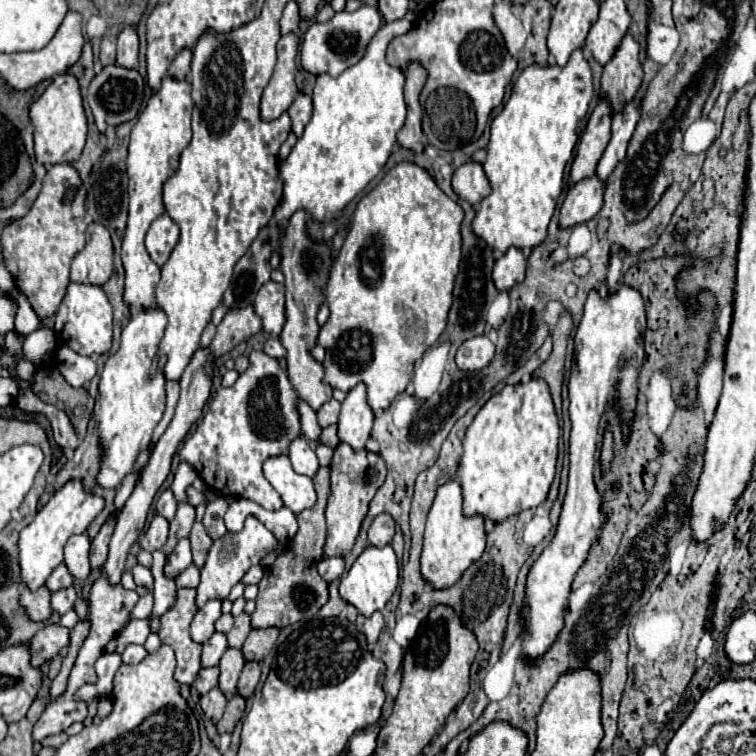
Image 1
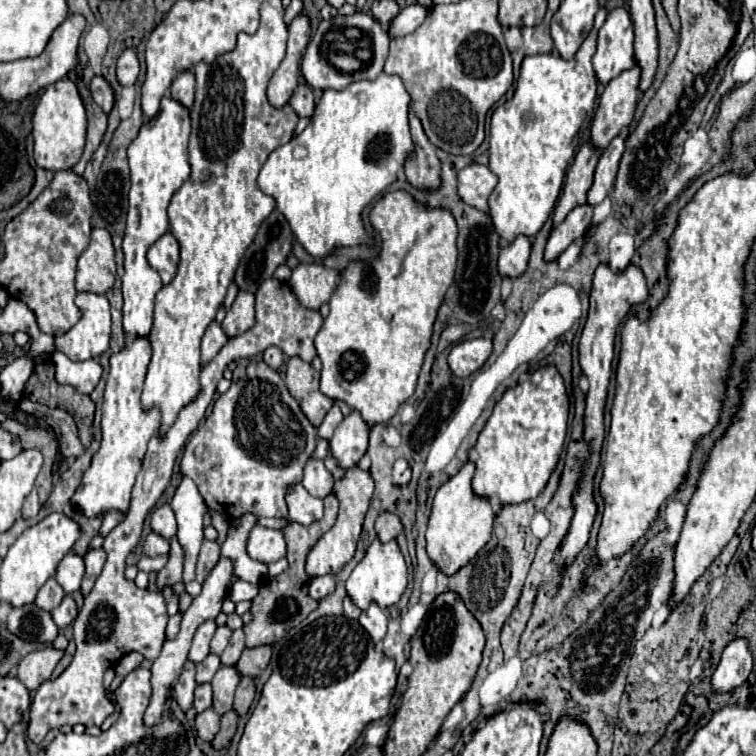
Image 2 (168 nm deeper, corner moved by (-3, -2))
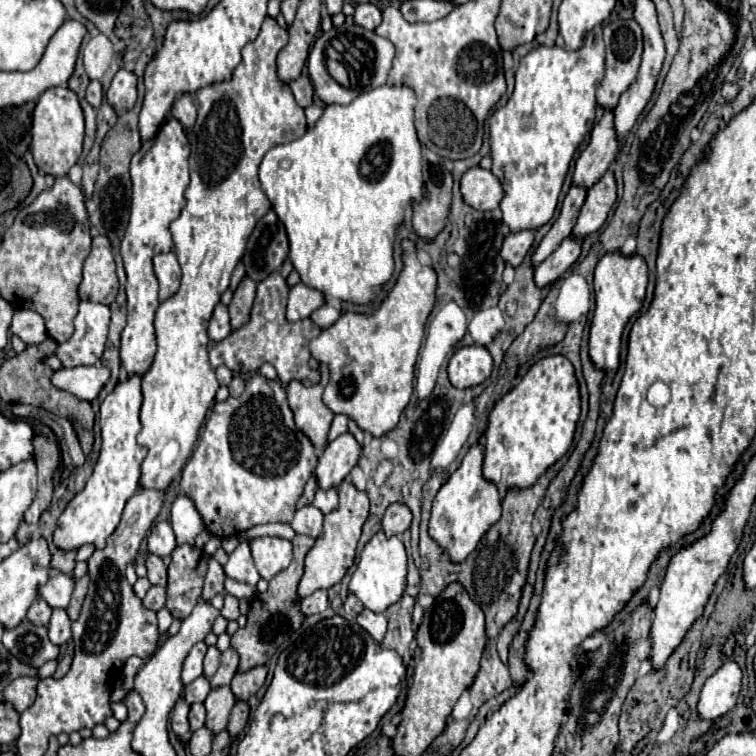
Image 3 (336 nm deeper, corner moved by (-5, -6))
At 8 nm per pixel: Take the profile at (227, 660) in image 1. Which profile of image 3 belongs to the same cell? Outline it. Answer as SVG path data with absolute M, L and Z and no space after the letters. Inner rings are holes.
M218 687L216 691L210 691L204 707L206 707L206 727L216 735L226 729L230 709L234 707L236 699L230 691L230 687Z

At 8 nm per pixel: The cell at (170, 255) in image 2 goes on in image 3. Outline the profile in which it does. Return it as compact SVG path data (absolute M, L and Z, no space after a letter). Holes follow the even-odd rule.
M160 253L154 257L154 273L160 283L160 301L166 301L172 297L178 287L180 287L180 265L176 261L176 255L170 253Z

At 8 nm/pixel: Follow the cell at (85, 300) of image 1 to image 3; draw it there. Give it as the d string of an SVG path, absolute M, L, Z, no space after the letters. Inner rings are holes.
M80 301L78 315L74 317L74 335L58 345L56 357L64 367L94 365L106 345L110 323L110 309L102 303Z

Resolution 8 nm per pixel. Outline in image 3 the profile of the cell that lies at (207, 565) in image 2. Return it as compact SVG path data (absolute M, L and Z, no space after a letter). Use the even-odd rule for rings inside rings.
M210 557L210 561L208 561L208 573L206 573L206 581L204 581L204 591L202 591L202 599L206 603L210 603L210 599L214 595L218 595L218 593L224 591L224 577L226 575L224 575L222 565Z

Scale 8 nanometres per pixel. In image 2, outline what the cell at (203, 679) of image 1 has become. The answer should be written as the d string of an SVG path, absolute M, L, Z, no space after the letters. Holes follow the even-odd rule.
M202 683L196 687L196 693L194 693L194 707L196 711L204 711L212 705L212 685L210 683Z

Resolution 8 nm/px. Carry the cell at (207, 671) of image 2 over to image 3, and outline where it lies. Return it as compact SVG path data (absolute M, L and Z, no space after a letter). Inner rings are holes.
M198 677L196 681L192 681L190 685L184 687L184 693L182 693L182 695L184 695L186 703L192 705L192 703L202 703L208 693L210 693L210 683L208 683L208 679Z

